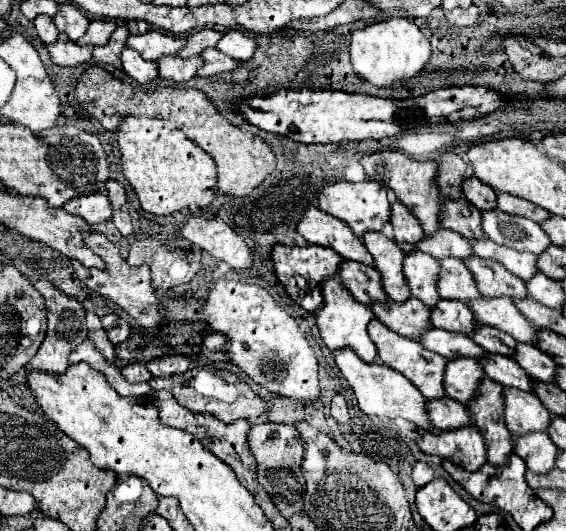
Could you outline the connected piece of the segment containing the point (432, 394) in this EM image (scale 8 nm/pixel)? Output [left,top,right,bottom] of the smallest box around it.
[368,318,446,398]

